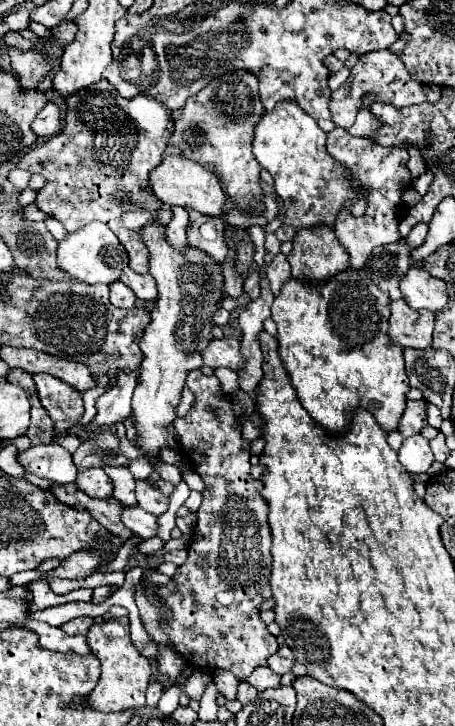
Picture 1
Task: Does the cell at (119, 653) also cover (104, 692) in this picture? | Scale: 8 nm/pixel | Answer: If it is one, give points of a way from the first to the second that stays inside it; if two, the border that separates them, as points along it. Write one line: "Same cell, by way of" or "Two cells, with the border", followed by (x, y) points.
Same cell, by way of (110, 672)

